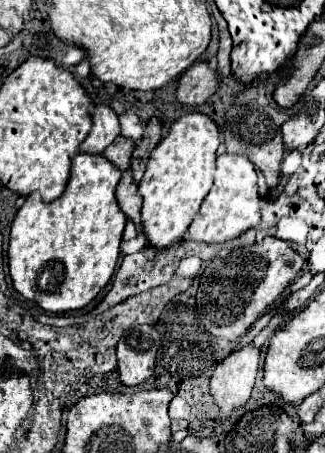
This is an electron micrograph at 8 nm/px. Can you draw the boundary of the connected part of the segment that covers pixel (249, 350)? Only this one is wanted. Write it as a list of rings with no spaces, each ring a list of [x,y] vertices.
[[[253,342],[243,346],[241,350],[231,352],[211,376],[211,394],[221,408],[223,416],[229,416],[233,408],[239,408],[251,396],[255,376],[259,370],[261,348]]]

